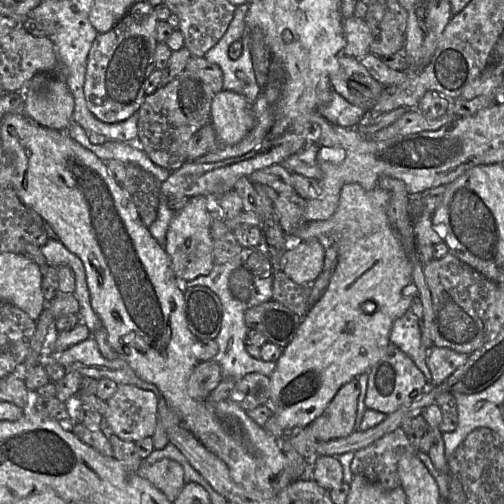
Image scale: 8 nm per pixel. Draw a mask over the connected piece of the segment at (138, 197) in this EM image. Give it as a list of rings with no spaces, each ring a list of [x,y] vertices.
[[[125,164],[126,177],[122,188],[132,197],[146,227],[156,220],[161,201],[161,182],[136,164]]]

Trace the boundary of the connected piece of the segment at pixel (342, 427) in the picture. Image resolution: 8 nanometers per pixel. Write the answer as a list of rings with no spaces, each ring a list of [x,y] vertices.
[[[357,377],[344,384],[312,423],[318,441],[347,437],[355,430],[360,382]]]

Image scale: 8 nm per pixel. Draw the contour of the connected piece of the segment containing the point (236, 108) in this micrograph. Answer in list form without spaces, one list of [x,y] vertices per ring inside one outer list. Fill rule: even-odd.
[[[221,90],[212,100],[211,122],[219,143],[237,144],[255,126],[253,104],[239,93]]]

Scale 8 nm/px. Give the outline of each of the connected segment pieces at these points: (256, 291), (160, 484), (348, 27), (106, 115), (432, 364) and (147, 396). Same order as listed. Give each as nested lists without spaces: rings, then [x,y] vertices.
[[[260,246],[259,248],[243,248],[232,260],[224,264],[215,264],[208,275],[186,282],[186,289],[205,286],[216,293],[221,300],[221,328],[215,338],[219,350],[213,360],[220,365],[223,378],[240,380],[249,373],[261,373],[270,377],[276,368],[276,362],[255,359],[246,351],[245,347],[250,330],[245,323],[245,312],[254,306],[272,300],[274,273],[269,252]]]
[[[168,458],[153,464],[146,464],[142,460],[136,473],[160,490],[170,502],[175,501],[185,485],[183,467]]]
[[[355,15],[344,19],[346,47],[344,54],[361,60],[371,53],[372,32],[366,19]]]
[[[135,2],[108,32],[99,34],[89,51],[84,95],[92,114],[106,123],[117,123],[138,113],[145,100],[145,83],[154,68],[157,19],[148,2]]]
[[[434,345],[427,356],[427,365],[432,377],[431,383],[442,384],[458,368],[462,367],[468,358],[468,354]]]
[[[120,384],[107,404],[103,419],[104,429],[108,433],[132,442],[152,437],[155,433],[158,421],[158,398],[152,391],[131,384]]]

